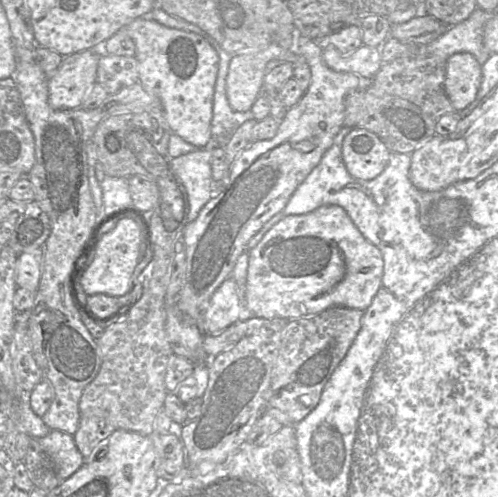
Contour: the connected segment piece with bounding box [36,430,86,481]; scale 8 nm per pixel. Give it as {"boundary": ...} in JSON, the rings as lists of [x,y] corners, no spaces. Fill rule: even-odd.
{"boundary":[[[52,430],[47,436],[36,439],[52,461],[60,481],[69,478],[86,463],[74,443],[73,436],[69,434]]]}

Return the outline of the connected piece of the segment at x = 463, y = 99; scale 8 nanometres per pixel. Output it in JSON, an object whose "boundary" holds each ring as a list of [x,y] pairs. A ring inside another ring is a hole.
{"boundary":[[[455,53],[447,59],[445,91],[456,111],[465,109],[475,100],[481,81],[481,65],[471,53]]]}

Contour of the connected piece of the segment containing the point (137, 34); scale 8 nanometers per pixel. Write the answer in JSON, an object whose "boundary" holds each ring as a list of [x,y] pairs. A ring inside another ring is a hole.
{"boundary":[[[137,18],[122,27],[136,47],[138,82],[159,98],[172,134],[180,136],[198,149],[211,142],[213,99],[219,56],[202,36],[166,27],[150,18]]]}

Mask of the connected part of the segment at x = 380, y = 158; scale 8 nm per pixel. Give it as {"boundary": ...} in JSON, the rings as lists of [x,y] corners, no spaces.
{"boundary":[[[353,128],[342,143],[342,158],[351,176],[372,180],[389,162],[390,151],[380,137],[365,128]]]}

